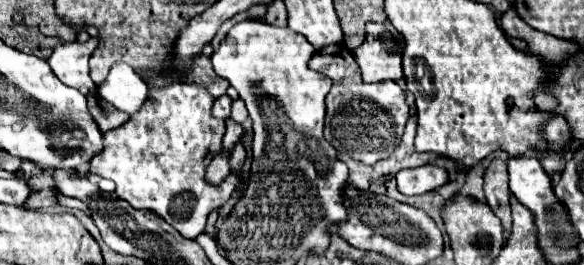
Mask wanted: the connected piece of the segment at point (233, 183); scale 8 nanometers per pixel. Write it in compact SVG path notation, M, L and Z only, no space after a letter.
M172 83L152 89L140 111L120 127L104 133L104 151L90 161L90 171L112 179L118 199L128 201L134 209L154 211L182 237L196 239L206 227L208 213L222 207L240 183L240 167L246 157L242 143L232 153L232 173L224 183L214 187L204 181L212 155L222 149L224 131L224 121L208 113L208 91L204 87Z

